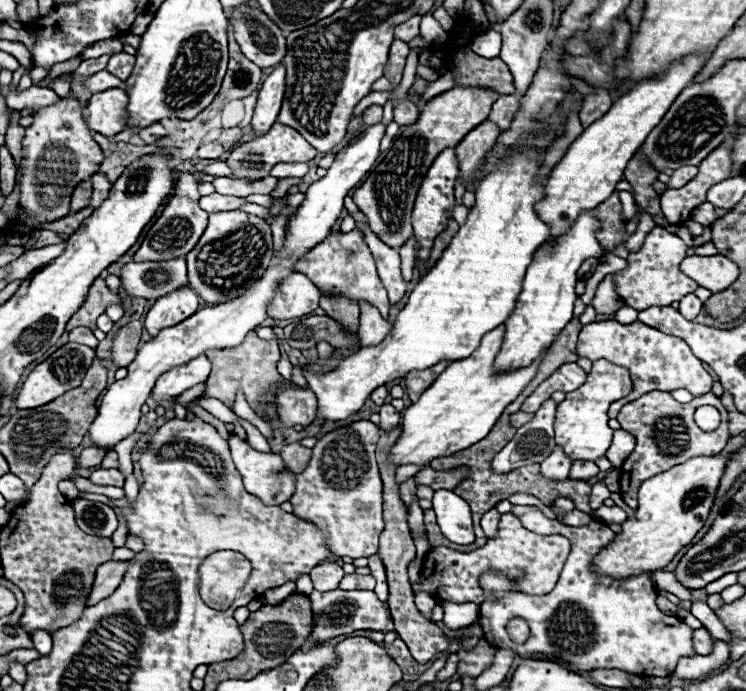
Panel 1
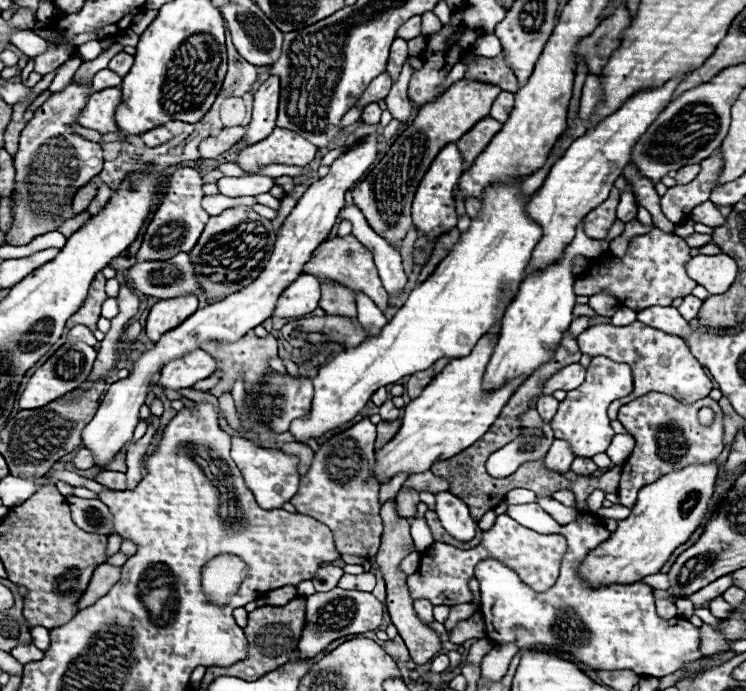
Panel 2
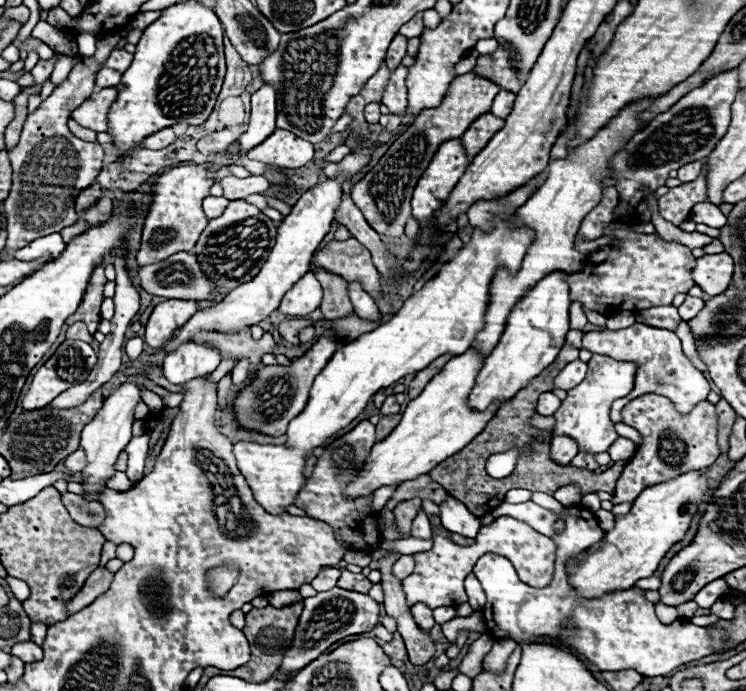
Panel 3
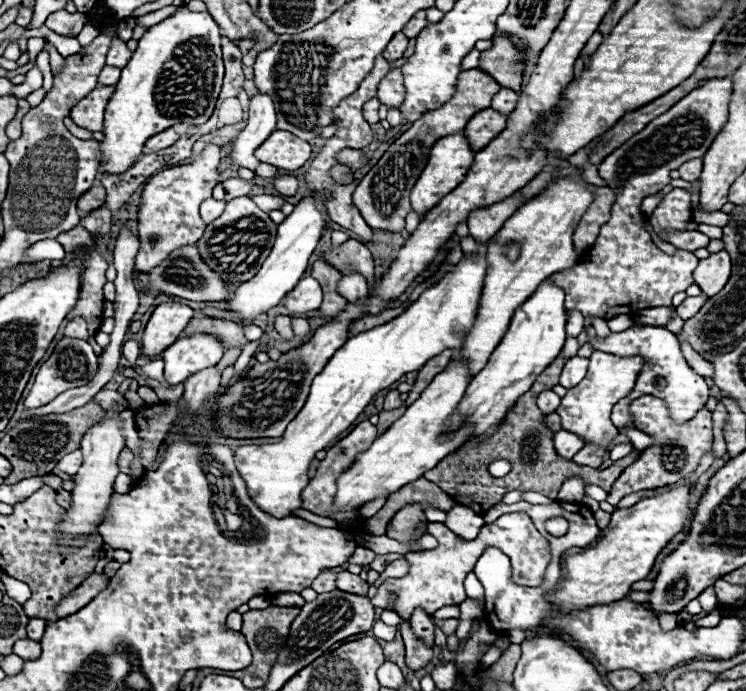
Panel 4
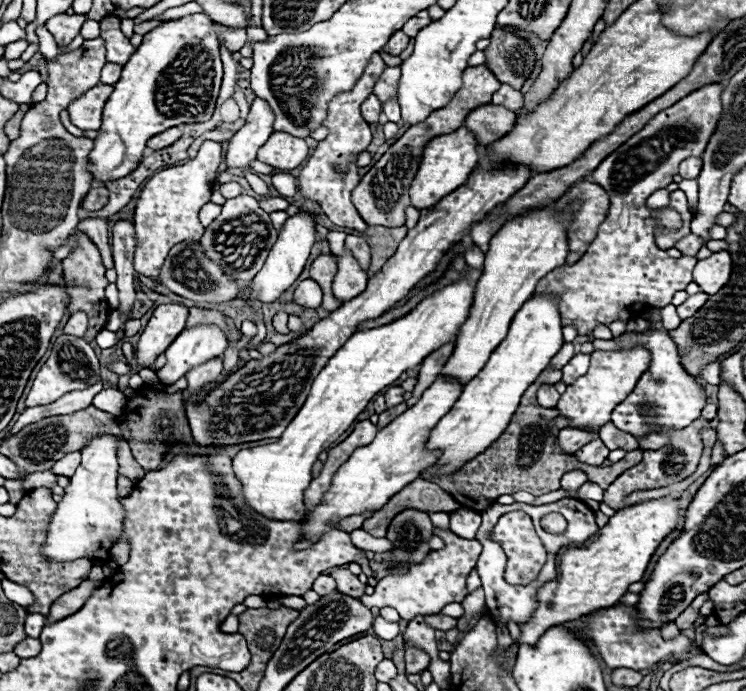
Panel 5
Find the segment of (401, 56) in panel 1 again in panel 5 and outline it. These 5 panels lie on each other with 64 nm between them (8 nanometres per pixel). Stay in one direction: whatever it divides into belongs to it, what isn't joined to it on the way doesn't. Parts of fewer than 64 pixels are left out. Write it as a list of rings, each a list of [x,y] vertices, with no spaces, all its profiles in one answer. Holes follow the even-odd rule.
[[[400,30],[400,32],[394,32],[392,34],[392,38],[388,40],[388,44],[384,46],[384,52],[388,52],[388,54],[392,54],[392,56],[398,56],[406,46],[408,46],[408,36],[404,36],[404,32]]]

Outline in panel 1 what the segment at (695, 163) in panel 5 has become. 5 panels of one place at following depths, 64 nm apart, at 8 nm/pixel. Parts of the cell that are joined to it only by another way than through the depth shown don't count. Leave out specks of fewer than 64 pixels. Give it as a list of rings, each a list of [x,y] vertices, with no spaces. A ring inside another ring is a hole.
[[[684,166],[684,168],[678,168],[674,170],[674,174],[670,176],[670,182],[666,184],[668,188],[680,188],[684,184],[688,184],[688,180],[692,180],[698,172],[698,166]]]

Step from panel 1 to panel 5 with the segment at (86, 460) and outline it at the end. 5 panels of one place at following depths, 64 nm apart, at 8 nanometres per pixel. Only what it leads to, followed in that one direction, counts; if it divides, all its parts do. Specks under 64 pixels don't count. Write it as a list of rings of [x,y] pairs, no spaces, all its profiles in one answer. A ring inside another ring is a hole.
[[[70,452],[52,466],[52,472],[70,478],[78,466],[80,466],[80,452]]]

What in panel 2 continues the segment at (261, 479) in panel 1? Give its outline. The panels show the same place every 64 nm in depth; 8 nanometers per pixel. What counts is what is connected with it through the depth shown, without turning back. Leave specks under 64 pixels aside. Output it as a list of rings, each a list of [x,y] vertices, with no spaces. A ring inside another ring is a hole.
[[[232,438],[232,460],[240,468],[244,482],[256,496],[258,504],[266,510],[280,508],[282,504],[290,502],[290,498],[298,490],[300,474],[296,472],[298,460],[294,456],[286,456],[280,450],[272,450],[272,448],[258,448],[246,438]]]

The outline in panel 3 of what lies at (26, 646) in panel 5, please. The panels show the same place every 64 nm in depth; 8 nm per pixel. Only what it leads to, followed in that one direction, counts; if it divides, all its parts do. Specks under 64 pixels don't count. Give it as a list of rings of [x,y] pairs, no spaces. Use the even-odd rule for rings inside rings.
[[[20,642],[12,646],[12,656],[18,656],[22,662],[36,662],[42,660],[42,648],[32,642]]]

